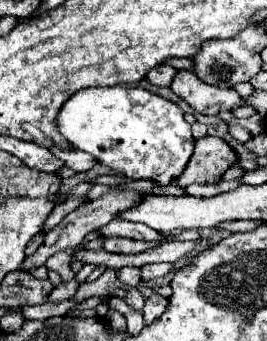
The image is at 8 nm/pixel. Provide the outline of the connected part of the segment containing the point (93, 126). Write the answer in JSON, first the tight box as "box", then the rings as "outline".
{"box":[56,86,194,186],"outline":[[[140,86],[78,90],[60,108],[56,126],[74,150],[92,154],[100,164],[122,176],[152,180],[160,186],[172,184],[182,174],[194,150],[194,138],[184,112],[174,102]]]}

